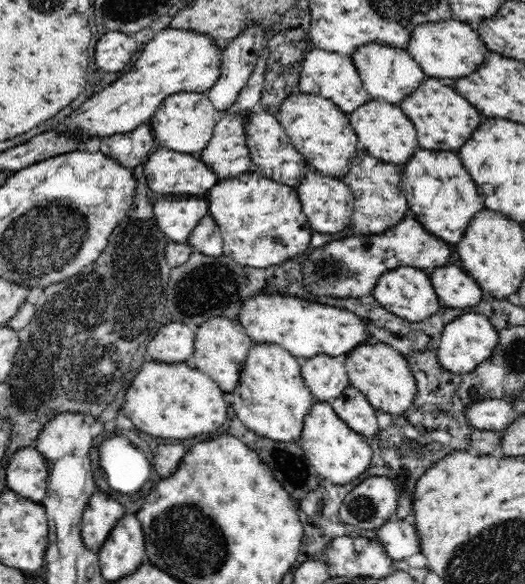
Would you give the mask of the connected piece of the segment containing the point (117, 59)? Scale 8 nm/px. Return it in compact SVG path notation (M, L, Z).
M109 32L101 36L94 50L96 64L105 72L123 70L127 64L131 64L137 52L135 39L119 32Z

